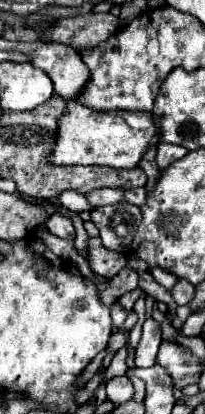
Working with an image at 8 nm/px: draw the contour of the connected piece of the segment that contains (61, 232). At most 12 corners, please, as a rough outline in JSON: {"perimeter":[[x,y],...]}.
{"perimeter":[[53,214],[47,230],[59,238],[73,240],[75,230],[69,218]]}

